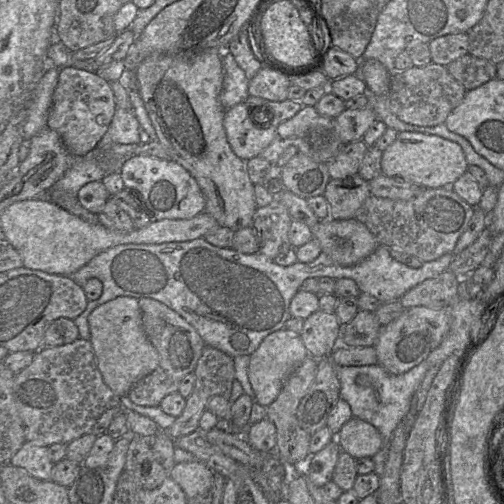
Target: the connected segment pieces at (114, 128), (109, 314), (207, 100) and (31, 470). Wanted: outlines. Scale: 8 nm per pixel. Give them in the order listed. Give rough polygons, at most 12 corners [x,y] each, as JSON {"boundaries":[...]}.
{"boundaries":[[[116,106],[109,128],[97,146],[141,143],[132,109]],[[138,299],[88,316],[105,384],[117,395],[159,364]],[[222,52],[152,54],[136,87],[170,159],[221,227],[252,225]],[[30,441],[9,463],[38,480],[50,480],[48,446]]]}

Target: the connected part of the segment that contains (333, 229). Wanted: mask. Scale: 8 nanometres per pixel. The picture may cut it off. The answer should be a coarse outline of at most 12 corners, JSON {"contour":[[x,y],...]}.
{"contour":[[355,218],[320,220],[311,230],[341,266],[379,245]]}

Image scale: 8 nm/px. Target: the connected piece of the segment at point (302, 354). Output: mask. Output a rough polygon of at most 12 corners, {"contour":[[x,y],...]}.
{"contour":[[285,328],[250,355],[248,378],[268,407],[309,356]]}

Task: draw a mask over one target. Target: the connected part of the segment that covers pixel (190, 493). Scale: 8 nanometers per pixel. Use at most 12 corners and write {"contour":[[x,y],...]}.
{"contour":[[194,460],[168,476],[190,499],[207,495],[214,472]]}

